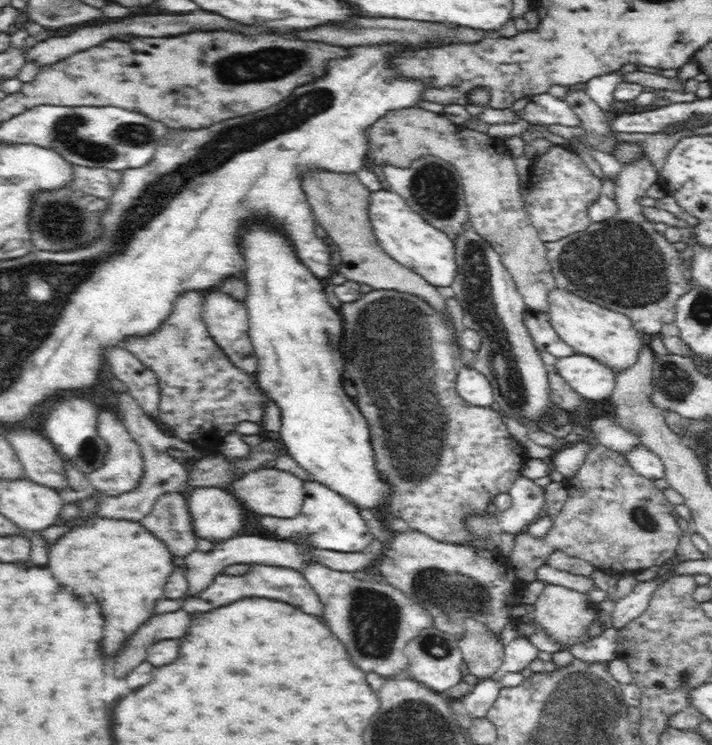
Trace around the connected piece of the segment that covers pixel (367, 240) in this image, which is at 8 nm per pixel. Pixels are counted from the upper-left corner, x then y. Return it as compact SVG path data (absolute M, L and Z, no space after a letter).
M314 174L314 178L306 178L306 196L308 196L308 202L314 210L316 222L326 230L328 236L332 236L332 240L336 242L336 246L342 252L342 264L338 268L338 273L344 275L347 280L368 284L368 286L372 286L374 291L392 289L402 293L415 294L426 301L431 308L438 308L438 310L446 312L444 297L438 293L434 285L426 282L412 269L406 268L404 264L396 262L378 244L369 221L370 192L356 174Z

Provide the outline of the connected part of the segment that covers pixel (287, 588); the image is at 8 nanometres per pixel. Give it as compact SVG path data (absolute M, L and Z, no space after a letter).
M248 564L245 566L243 574L238 576L230 576L228 574L219 574L214 578L212 583L206 590L199 595L188 597L183 604L183 609L192 614L198 612L206 612L216 608L216 606L224 606L230 604L234 598L262 596L262 598L278 598L284 600L288 604L294 604L298 608L302 608L308 614L314 616L323 616L323 604L318 594L314 594L312 585L306 580L302 571L286 568L285 566L272 566L271 564Z

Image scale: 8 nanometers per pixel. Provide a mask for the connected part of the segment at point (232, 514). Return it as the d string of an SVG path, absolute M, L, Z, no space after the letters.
M198 487L186 495L196 536L220 542L242 528L243 505L220 487Z

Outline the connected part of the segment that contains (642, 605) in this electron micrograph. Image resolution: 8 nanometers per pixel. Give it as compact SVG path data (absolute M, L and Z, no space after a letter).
M661 580L640 581L628 595L616 599L615 609L610 613L614 628L626 626L646 610L648 600L656 590L658 581Z

